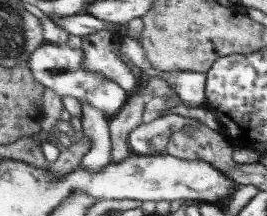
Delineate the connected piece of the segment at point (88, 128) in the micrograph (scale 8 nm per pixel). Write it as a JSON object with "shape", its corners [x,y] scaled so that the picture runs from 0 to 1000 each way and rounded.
{"shape":[[[311,481],[303,556],[315,625],[345,644],[345,685],[307,731],[307,759],[292,778],[367,801],[423,745],[423,630],[412,606],[412,551],[367,505]]]}

